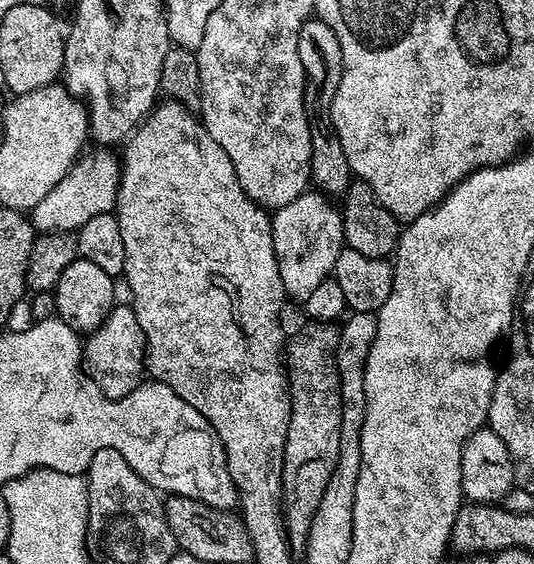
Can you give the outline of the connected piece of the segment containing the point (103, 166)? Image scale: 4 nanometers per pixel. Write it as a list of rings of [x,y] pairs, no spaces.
[[[110,149],[95,150],[91,154],[84,153],[71,166],[69,172],[54,185],[48,196],[45,196],[45,199],[39,201],[30,211],[32,226],[40,233],[75,232],[94,217],[110,214],[115,210],[122,165],[118,157],[113,158]]]

